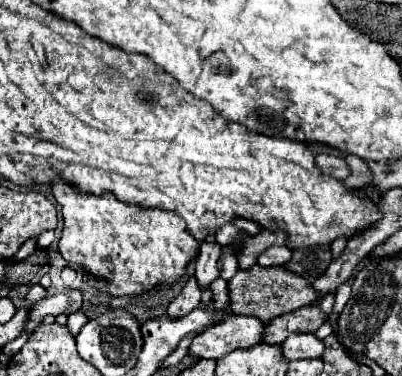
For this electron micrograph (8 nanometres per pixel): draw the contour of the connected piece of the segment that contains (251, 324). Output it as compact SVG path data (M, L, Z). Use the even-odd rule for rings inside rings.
M230 314L220 324L214 324L206 332L198 334L188 348L188 354L194 360L202 358L216 360L238 348L250 348L260 344L262 332L264 324L258 318Z

